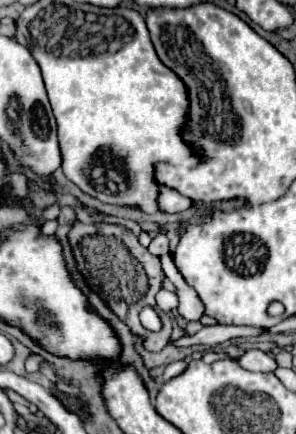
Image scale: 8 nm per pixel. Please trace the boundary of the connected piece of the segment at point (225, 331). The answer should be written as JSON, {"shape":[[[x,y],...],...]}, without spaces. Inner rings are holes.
{"shape":[[[216,324],[216,326],[204,326],[198,334],[190,336],[184,334],[178,340],[174,340],[174,346],[194,346],[194,344],[202,344],[202,346],[214,346],[214,344],[222,344],[230,338],[238,338],[238,336],[254,336],[260,334],[262,328],[252,328],[252,326],[226,326],[226,324]]]}

